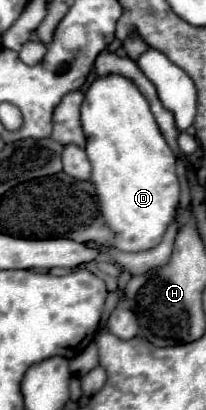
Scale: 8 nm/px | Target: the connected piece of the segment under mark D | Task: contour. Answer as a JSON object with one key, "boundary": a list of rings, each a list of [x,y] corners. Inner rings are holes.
{"boundary":[[[111,74],[107,78],[97,78],[85,94],[81,106],[81,124],[87,136],[85,152],[93,166],[91,182],[97,188],[101,214],[113,232],[113,246],[123,252],[141,252],[155,248],[161,242],[167,226],[175,220],[181,184],[175,172],[177,158],[165,142],[145,96],[137,90],[137,86],[131,80],[123,76]]]}

